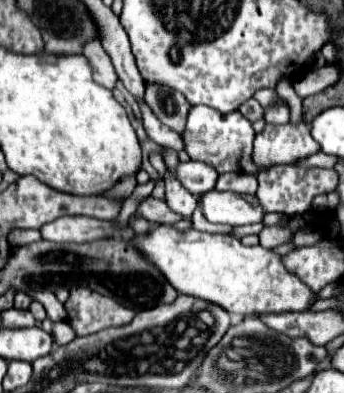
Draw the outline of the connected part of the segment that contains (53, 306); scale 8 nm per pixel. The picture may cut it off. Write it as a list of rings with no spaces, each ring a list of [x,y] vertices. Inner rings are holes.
[[[45,291],[45,293],[29,293],[33,299],[37,299],[37,301],[41,301],[43,303],[43,307],[45,307],[45,311],[47,311],[47,317],[51,319],[51,321],[67,321],[65,317],[67,317],[67,313],[65,313],[65,305],[53,295],[53,293],[49,293],[49,291]]]

